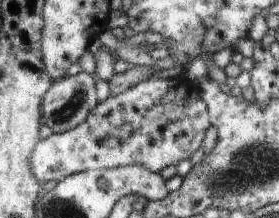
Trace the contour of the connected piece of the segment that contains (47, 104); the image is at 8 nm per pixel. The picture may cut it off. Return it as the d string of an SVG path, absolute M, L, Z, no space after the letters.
M82 71L76 76L68 75L61 80L54 81L50 90L42 98L40 106L42 124L49 126L52 133L73 130L86 121L90 112L93 112L99 103L96 82L91 74Z

